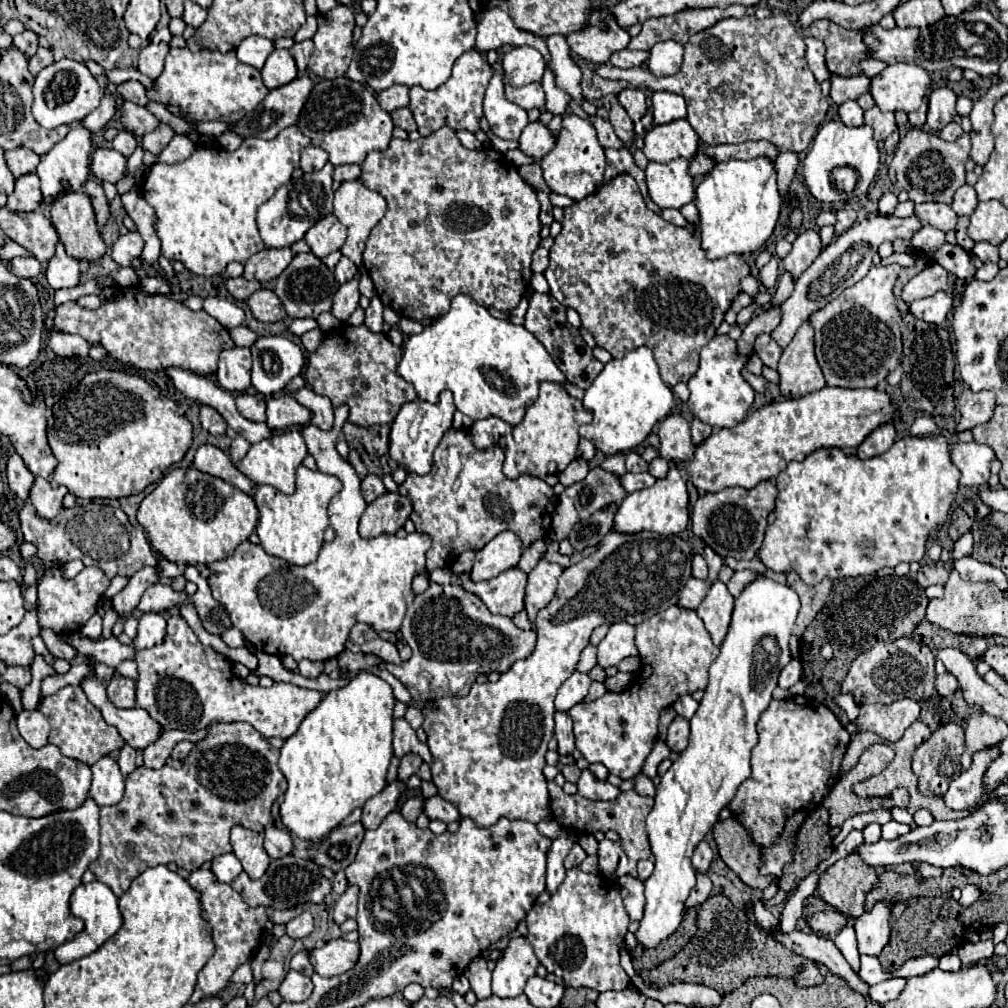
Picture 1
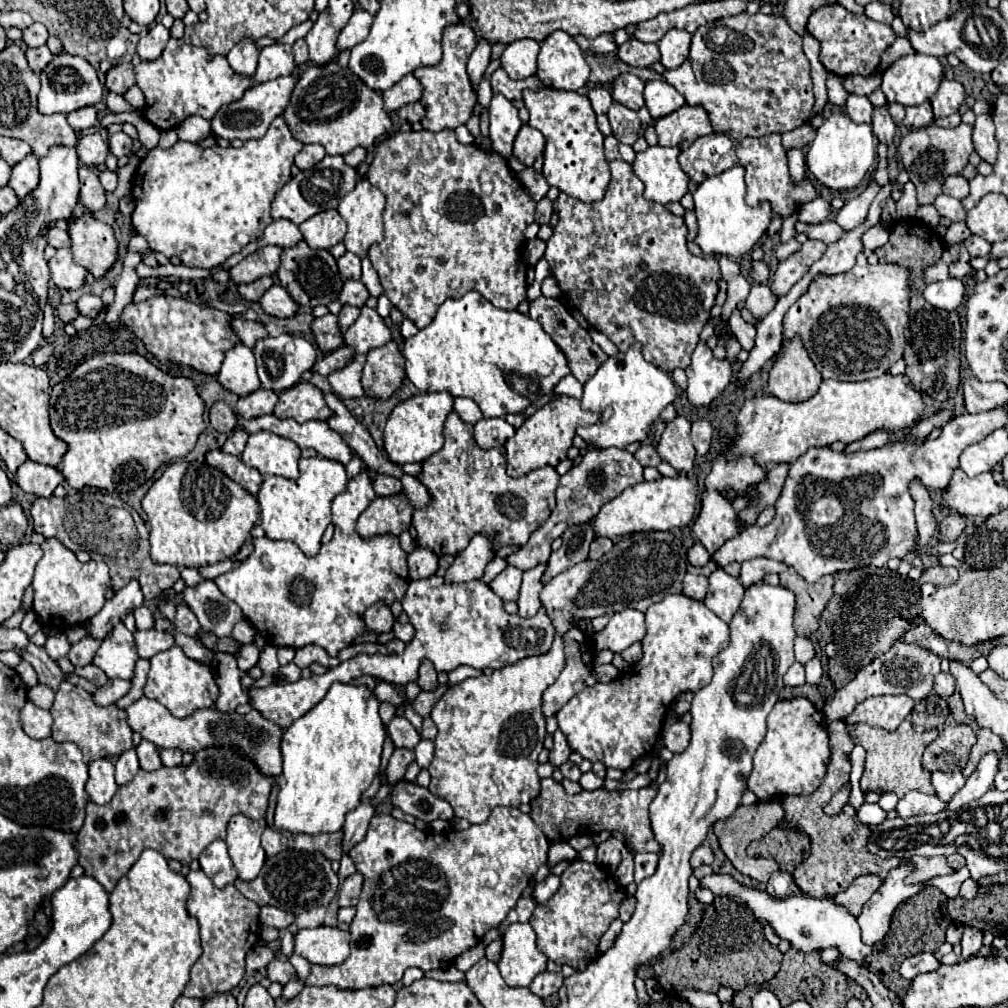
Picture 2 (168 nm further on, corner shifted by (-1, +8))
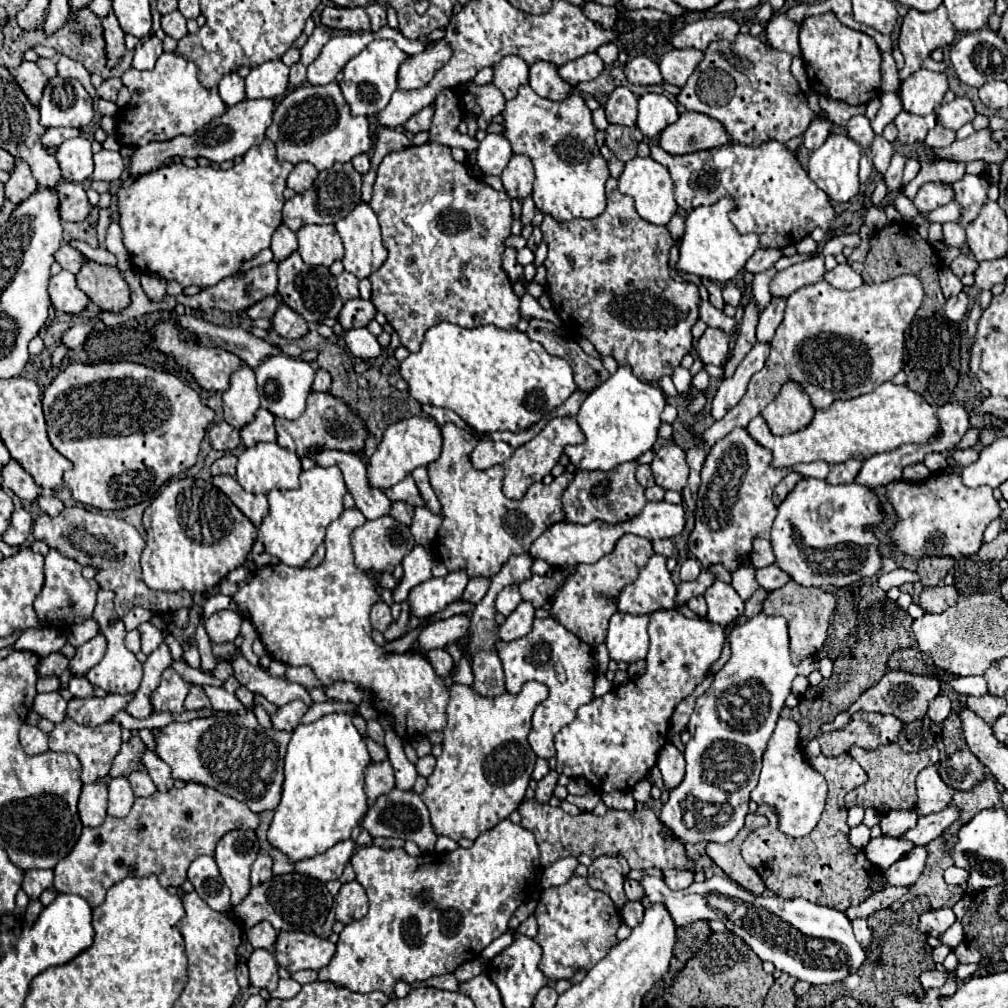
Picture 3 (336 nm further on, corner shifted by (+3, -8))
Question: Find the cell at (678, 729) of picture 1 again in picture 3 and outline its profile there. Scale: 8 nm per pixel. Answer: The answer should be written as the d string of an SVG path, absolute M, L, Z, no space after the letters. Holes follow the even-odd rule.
M665 744L663 750L659 752L659 760L657 766L663 774L663 782L665 782L665 790L675 788L685 774L685 758L683 752L675 746L675 744Z

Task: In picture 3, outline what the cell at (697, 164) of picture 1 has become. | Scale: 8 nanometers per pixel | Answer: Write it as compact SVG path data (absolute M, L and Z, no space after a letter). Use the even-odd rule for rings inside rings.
M771 140L761 146L725 146L733 154L733 162L727 166L721 166L721 150L723 148L713 148L713 150L701 150L701 152L691 152L683 156L669 156L661 146L651 146L651 158L663 164L671 172L671 180L675 184L675 200L683 210L693 210L703 204L715 204L723 196L731 196L737 204L737 210L731 212L731 222L741 234L755 232L761 238L761 246L771 246L771 248L783 248L787 244L797 244L801 238L811 234L813 228L831 228L833 226L833 206L823 190L819 190L813 180L807 176L807 172L801 168L797 158L777 140Z

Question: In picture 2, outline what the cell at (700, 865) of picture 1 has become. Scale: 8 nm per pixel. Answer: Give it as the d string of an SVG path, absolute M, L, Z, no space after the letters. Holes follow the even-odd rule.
M699 846L693 856L691 856L691 868L699 868L701 864L711 864L713 862L713 852L709 846Z

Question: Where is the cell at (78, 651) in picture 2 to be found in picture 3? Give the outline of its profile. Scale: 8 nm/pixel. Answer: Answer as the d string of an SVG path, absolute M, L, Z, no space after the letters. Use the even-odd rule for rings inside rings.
M73 676L69 682L69 690L75 698L91 698L93 696L93 684L85 680L85 676Z

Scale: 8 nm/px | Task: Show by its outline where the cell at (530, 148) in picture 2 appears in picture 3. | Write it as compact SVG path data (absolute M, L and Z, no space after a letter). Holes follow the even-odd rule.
M513 154L501 174L501 180L509 198L525 198L527 194L531 194L531 186L535 180L531 158L525 154Z

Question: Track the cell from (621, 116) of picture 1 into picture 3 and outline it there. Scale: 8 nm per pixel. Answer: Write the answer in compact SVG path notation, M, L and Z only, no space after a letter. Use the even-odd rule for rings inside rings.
M609 124L609 128L605 132L607 132L605 144L609 146L611 152L615 152L615 156L621 162L629 162L637 156L637 144L639 142L633 138L633 130L629 126Z

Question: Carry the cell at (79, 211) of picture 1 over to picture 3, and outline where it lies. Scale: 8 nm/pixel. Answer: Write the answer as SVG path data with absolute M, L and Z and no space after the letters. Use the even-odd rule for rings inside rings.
M85 260L77 274L77 286L101 310L119 312L129 304L129 286L115 266Z

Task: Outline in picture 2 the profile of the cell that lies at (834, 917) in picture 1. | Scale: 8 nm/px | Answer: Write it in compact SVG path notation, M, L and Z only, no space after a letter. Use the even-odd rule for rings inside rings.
M859 876L845 892L839 892L833 900L837 904L843 904L849 908L851 914L859 916L863 904L871 898L873 892L877 892L877 888L883 884L883 880L879 876Z

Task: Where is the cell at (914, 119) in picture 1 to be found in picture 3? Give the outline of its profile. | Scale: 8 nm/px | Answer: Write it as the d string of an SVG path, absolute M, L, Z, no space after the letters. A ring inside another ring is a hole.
M901 112L895 120L895 126L899 128L899 142L901 144L917 144L917 142L923 142L927 132L929 132L929 126L925 122L925 118L921 116L913 116L909 112Z

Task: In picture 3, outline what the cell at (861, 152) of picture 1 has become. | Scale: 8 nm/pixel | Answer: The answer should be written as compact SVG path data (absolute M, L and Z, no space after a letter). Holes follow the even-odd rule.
M831 134L821 148L817 148L809 158L809 178L835 202L847 202L859 192L859 160L861 146L843 134Z

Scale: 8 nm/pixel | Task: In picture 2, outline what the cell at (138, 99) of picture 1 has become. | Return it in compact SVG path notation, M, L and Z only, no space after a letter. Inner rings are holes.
M117 64L113 66L107 74L107 82L105 86L115 92L115 94L125 94L131 86L135 86L135 76L133 76L133 64Z

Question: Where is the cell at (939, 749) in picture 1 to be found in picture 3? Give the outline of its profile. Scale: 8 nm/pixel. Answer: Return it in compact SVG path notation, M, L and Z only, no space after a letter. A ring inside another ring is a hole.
M959 750L937 764L941 780L955 790L969 790L977 780L985 778L985 766L971 750Z

